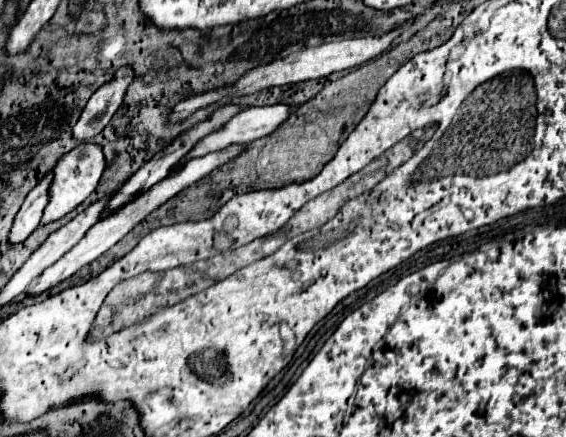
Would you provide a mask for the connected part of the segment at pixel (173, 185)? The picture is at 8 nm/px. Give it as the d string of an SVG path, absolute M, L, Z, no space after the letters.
M235 144L235 146L229 146L229 148L225 148L225 150L219 150L219 152L211 152L211 154L207 154L207 156L201 156L201 158L195 158L195 160L189 160L179 172L175 172L173 176L169 174L165 180L161 180L159 184L155 184L149 192L143 192L139 198L135 198L133 202L129 202L127 206L123 206L119 212L115 212L115 214L111 214L109 218L103 218L103 220L99 220L85 236L83 236L83 240L79 240L79 244L77 246L73 246L61 260L57 260L53 266L49 266L33 284L31 284L31 288L27 290L27 296L39 296L39 294L43 294L43 292L47 292L47 290L51 290L53 286L57 286L57 284L61 284L61 282L65 282L65 280L69 280L71 276L75 276L81 268L85 268L87 264L91 264L91 262L95 262L101 254L105 254L111 246L115 246L127 232L131 232L141 220L145 220L155 208L159 208L161 204L165 204L169 198L173 198L177 192L181 192L185 186L191 186L191 184L195 184L197 180L201 180L203 176L207 176L211 170L215 170L219 164L223 164L223 162L229 162L231 158L235 158L235 156L239 156L239 152L243 152L243 148L245 146L239 146L239 144Z

